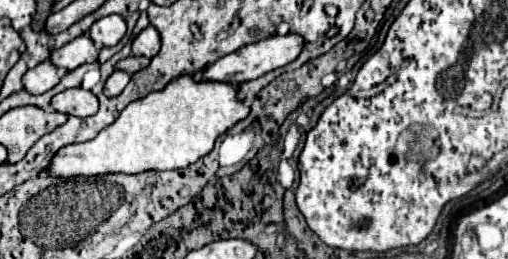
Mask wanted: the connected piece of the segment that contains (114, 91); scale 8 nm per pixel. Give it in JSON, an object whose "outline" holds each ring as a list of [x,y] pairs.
{"outline":[[[114,71],[110,79],[104,85],[104,95],[106,97],[116,97],[124,91],[124,87],[130,83],[130,75],[126,71]]]}

